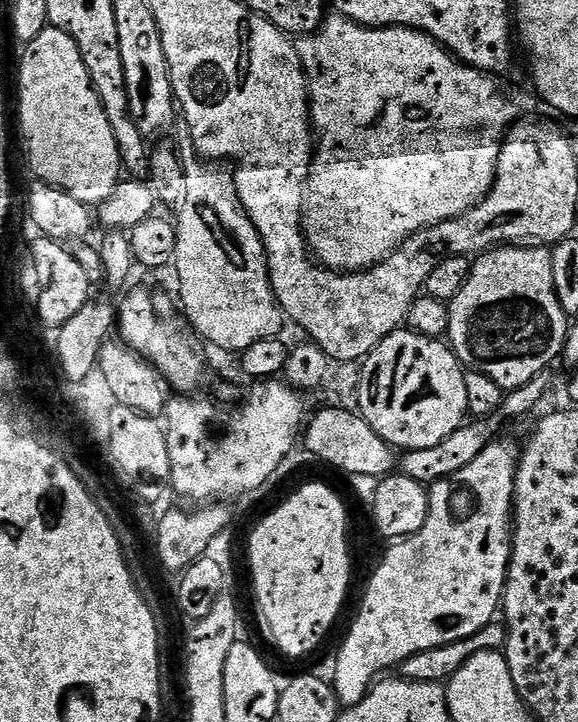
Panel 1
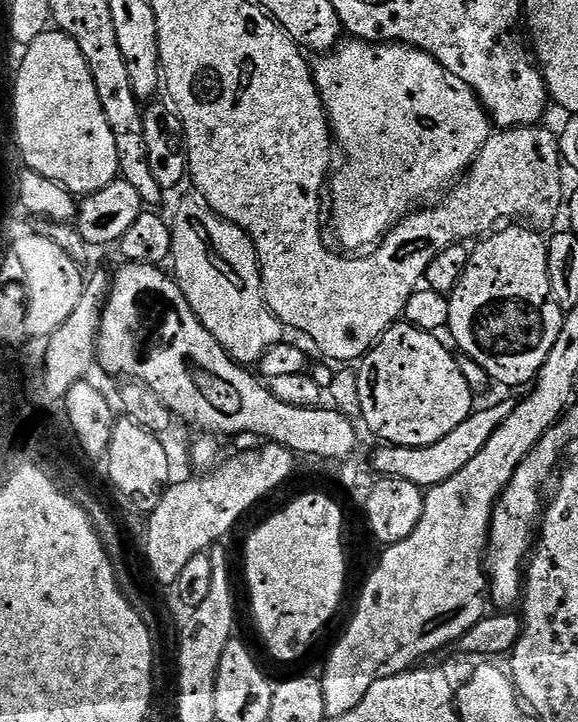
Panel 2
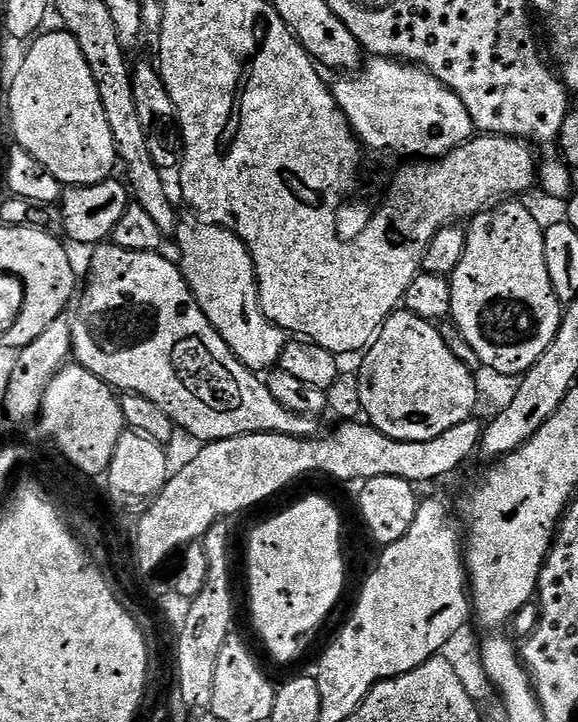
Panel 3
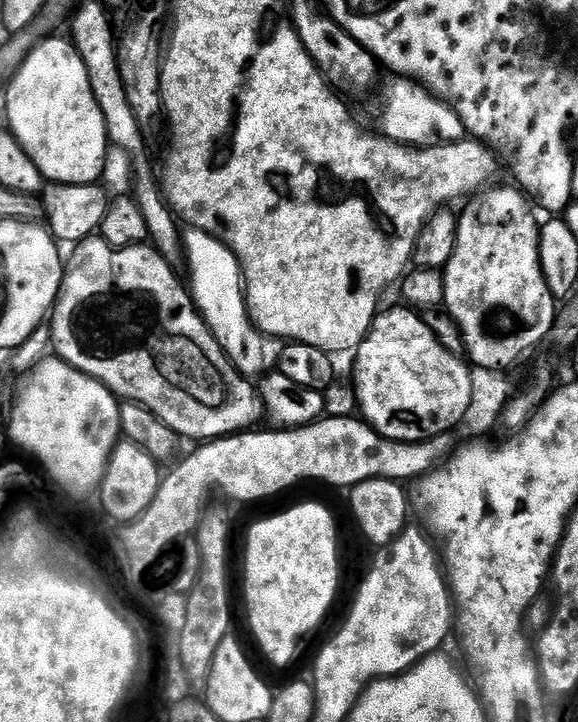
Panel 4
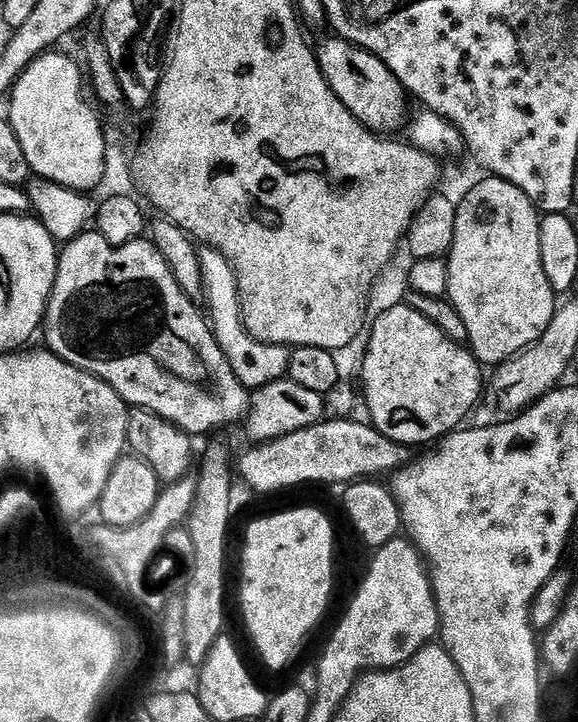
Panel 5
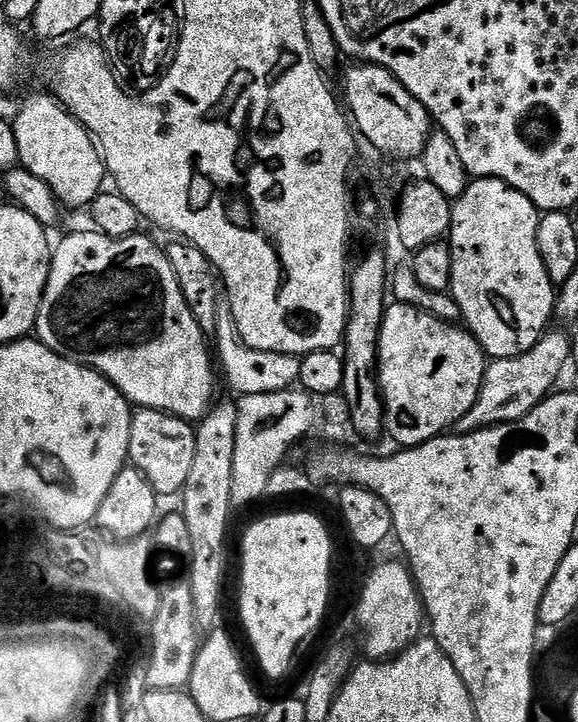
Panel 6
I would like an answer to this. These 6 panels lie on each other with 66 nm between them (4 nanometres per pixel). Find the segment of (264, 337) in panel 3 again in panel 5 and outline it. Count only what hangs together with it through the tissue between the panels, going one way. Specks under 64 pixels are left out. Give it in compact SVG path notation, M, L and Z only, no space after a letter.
M201 247L199 253L212 331L215 332L218 346L222 354L226 354L226 362L230 362L230 370L234 370L238 382L242 382L249 390L259 390L262 386L270 386L270 382L285 379L289 375L288 367L292 362L292 352L283 344L267 344L255 340L244 329L244 320L240 316L240 291L236 285L235 272L226 262L224 255L215 252L213 248Z

